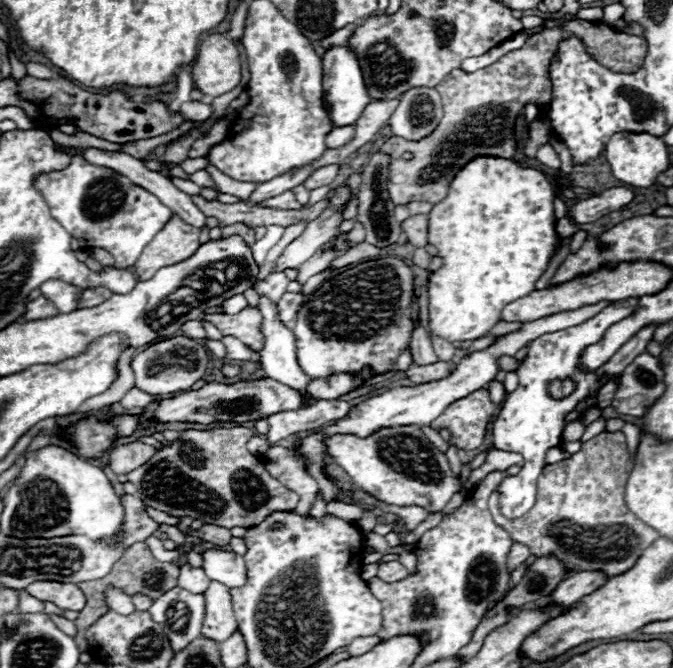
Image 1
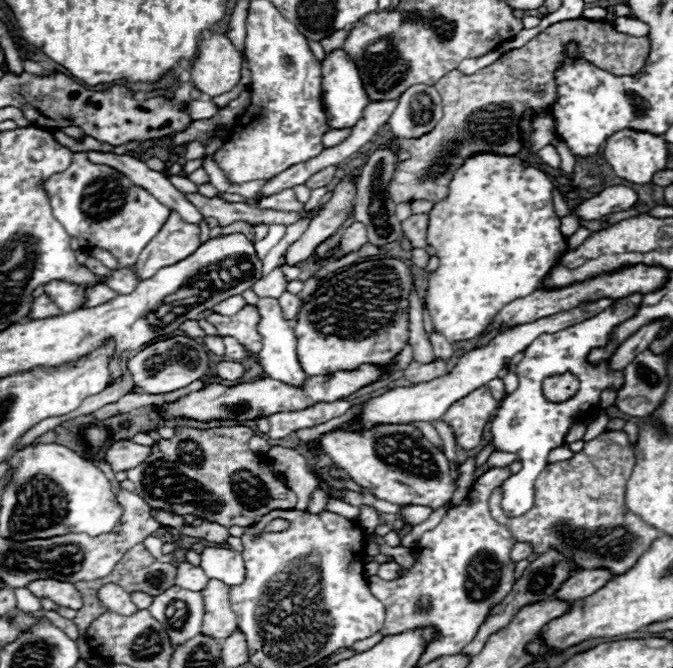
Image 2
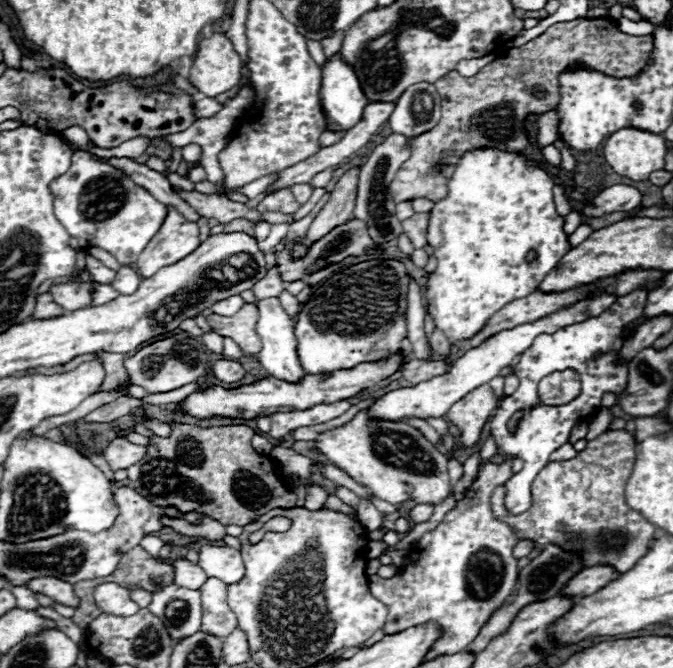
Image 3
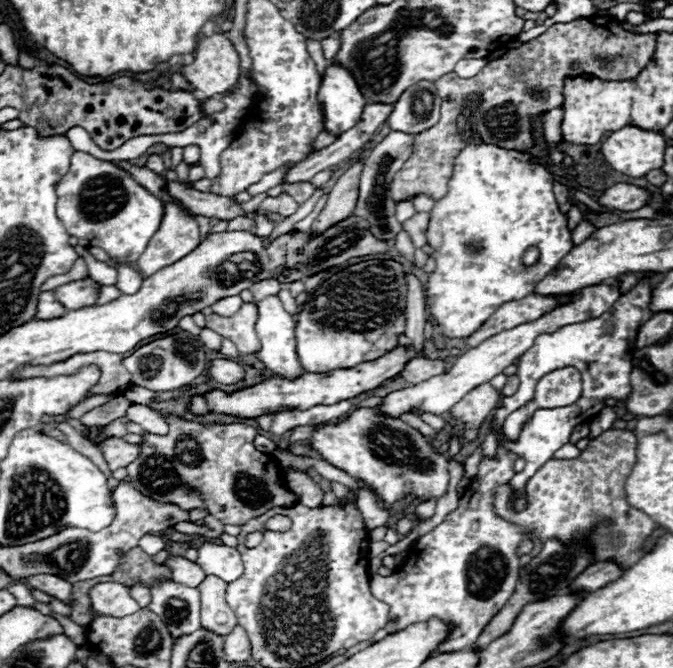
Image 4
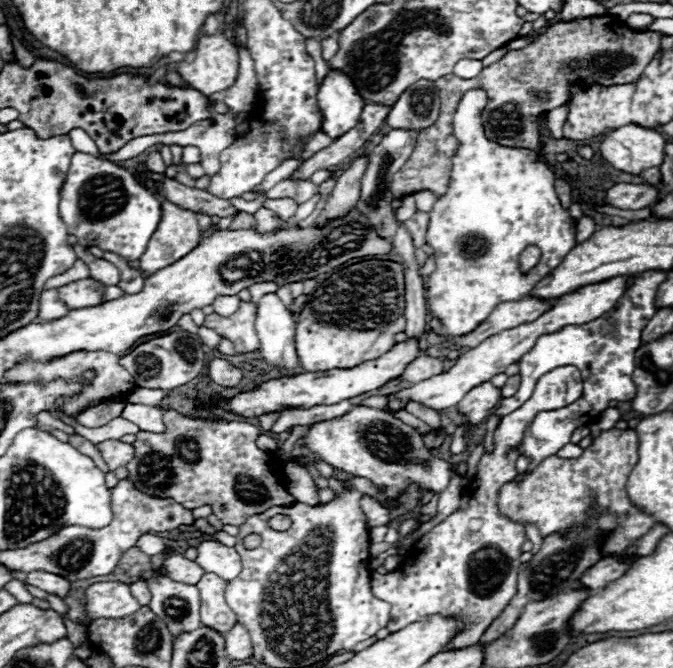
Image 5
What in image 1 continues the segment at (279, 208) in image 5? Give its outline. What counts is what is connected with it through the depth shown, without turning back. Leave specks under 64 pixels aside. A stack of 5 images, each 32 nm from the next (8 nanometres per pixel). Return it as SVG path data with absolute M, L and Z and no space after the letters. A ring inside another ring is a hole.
M288 190L288 194L280 194L276 198L270 198L268 202L264 202L264 206L272 206L272 208L298 208L298 202L294 198L294 194Z

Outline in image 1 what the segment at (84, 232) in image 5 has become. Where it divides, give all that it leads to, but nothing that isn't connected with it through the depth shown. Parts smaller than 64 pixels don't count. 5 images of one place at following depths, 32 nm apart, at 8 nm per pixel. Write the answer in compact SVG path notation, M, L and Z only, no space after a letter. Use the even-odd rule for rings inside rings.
M74 156L64 170L40 174L34 180L34 186L44 196L52 218L88 248L108 250L116 268L134 266L146 244L172 218L172 210L152 192L132 184L126 176L120 176L110 168L92 166L80 156Z

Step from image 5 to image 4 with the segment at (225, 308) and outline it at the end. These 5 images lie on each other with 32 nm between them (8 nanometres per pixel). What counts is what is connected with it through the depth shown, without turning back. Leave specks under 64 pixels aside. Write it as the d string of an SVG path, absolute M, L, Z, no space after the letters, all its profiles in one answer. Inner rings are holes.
M236 295L222 298L220 302L216 302L216 304L212 306L212 310L214 310L216 314L220 314L220 316L232 316L232 314L236 314L236 312L240 310L240 306L242 306L242 298Z

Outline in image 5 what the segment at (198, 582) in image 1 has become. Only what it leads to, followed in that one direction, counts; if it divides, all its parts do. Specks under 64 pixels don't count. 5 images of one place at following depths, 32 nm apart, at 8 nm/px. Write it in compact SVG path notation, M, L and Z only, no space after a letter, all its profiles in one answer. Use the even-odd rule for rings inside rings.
M166 550L166 560L164 560L162 566L166 568L166 572L172 580L182 582L182 584L192 584L194 586L204 576L204 570L196 562L184 558L182 554L174 554L170 550Z

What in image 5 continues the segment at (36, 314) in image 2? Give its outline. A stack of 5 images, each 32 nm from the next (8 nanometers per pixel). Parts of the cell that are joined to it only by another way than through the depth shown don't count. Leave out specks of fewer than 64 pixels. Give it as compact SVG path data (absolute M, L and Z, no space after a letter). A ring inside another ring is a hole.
M52 288L52 290L44 290L40 294L40 312L38 312L38 320L58 320L62 316L68 314L68 308L62 306L60 298L58 298L58 290Z

